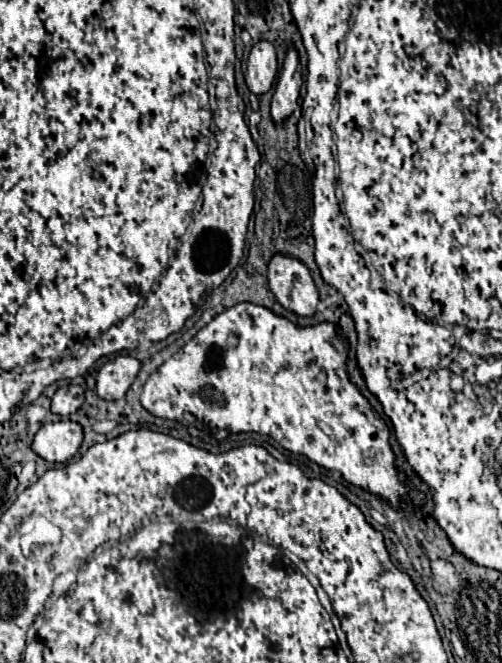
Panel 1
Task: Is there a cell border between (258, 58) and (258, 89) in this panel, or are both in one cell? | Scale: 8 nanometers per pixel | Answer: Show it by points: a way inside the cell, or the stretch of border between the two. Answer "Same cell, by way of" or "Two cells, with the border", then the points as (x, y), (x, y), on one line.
Same cell, by way of (264, 87)

